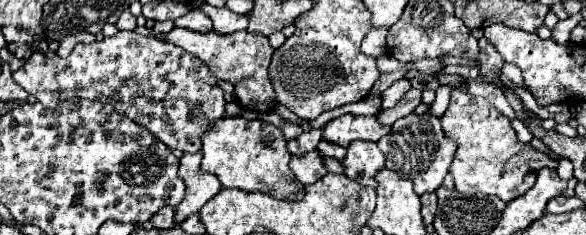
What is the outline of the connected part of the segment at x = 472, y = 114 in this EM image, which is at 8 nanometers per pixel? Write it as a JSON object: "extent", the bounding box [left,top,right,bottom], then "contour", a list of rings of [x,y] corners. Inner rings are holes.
{"extent":[442,90,556,202],"contour":[[[452,90],[450,106],[444,112],[442,130],[458,144],[456,156],[450,164],[454,186],[464,194],[488,194],[498,196],[502,202],[510,202],[528,192],[536,182],[536,172],[546,166],[556,166],[546,154],[534,150],[530,144],[522,144],[510,126],[506,116],[500,116],[486,100],[476,100],[462,90]]]}

